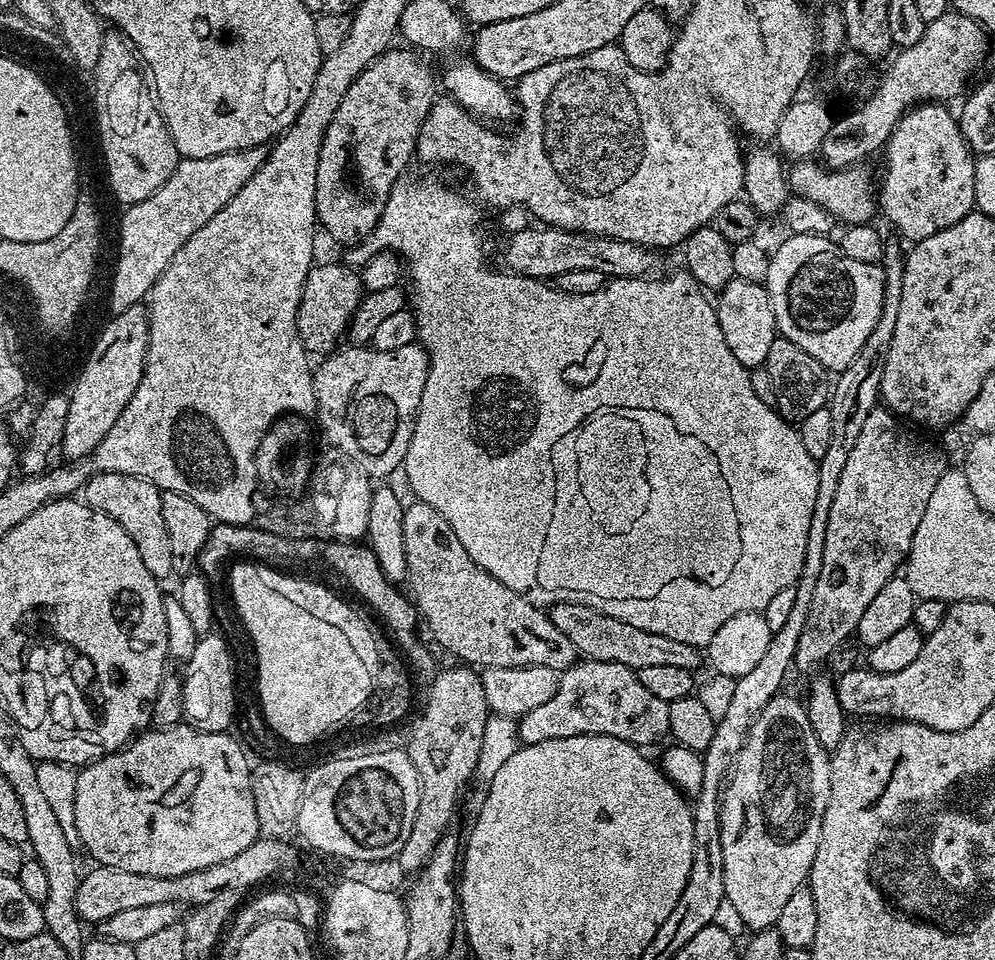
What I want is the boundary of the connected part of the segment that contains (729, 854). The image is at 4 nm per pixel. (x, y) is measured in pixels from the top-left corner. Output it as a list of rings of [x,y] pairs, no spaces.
[[[781,694],[770,698],[766,706],[758,714],[758,718],[750,726],[748,736],[744,740],[742,750],[738,754],[735,765],[726,781],[726,787],[720,798],[720,841],[722,842],[722,874],[724,875],[724,898],[738,910],[738,918],[742,918],[745,929],[753,933],[763,932],[778,922],[778,913],[786,907],[786,901],[794,894],[794,890],[805,887],[810,870],[814,866],[814,854],[818,854],[818,838],[822,834],[822,814],[826,814],[826,802],[830,802],[830,778],[832,777],[832,761],[829,749],[823,748],[814,738],[814,730],[810,726],[808,709],[792,696]]]

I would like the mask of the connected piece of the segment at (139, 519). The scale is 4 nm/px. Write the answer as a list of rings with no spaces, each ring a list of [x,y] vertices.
[[[97,472],[84,484],[82,499],[94,510],[114,518],[114,522],[130,534],[130,542],[138,546],[138,554],[142,554],[142,562],[146,562],[146,570],[150,570],[157,582],[164,582],[167,576],[173,575],[174,553],[170,547],[170,534],[166,534],[166,521],[162,519],[160,489],[146,478],[138,478],[134,474]]]

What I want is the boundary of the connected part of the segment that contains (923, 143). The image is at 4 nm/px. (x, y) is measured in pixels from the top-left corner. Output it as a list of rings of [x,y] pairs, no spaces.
[[[940,102],[909,108],[882,149],[884,177],[878,180],[878,208],[908,242],[954,226],[976,207],[974,153],[960,133],[959,119],[948,108]]]

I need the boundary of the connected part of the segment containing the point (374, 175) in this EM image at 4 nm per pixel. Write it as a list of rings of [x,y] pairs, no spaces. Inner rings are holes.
[[[393,47],[391,50],[383,52],[374,63],[366,70],[362,70],[362,74],[358,74],[358,78],[354,78],[354,82],[350,86],[350,90],[346,90],[346,98],[342,102],[342,106],[338,106],[338,114],[334,114],[334,122],[330,122],[330,126],[326,126],[326,138],[322,138],[322,150],[318,154],[318,178],[316,179],[316,219],[319,227],[324,228],[337,240],[340,244],[348,244],[347,246],[355,246],[371,236],[372,231],[378,226],[378,222],[382,218],[382,210],[386,210],[386,202],[390,198],[390,190],[401,179],[404,167],[416,156],[416,139],[424,125],[424,119],[430,114],[433,104],[438,99],[436,86],[438,90],[438,80],[432,77],[432,72],[419,60],[417,53],[412,50],[406,50]]]

